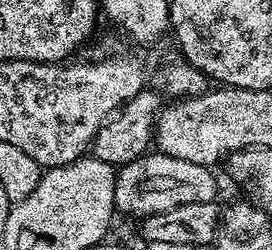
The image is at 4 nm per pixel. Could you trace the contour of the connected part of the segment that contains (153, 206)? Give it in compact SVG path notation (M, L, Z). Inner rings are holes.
M148 152L142 158L126 162L118 167L115 175L115 209L120 215L132 210L138 216L169 212L181 204L216 201L219 186L208 167L189 164L189 160L177 160L168 154Z

